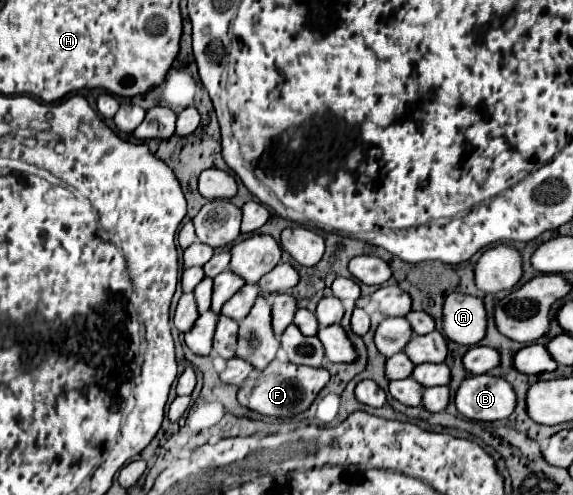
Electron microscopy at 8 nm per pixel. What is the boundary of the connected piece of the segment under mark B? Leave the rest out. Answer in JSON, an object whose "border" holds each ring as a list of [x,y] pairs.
{"border":[[[489,373],[467,377],[455,393],[457,411],[471,421],[497,421],[515,409],[513,387]]]}

